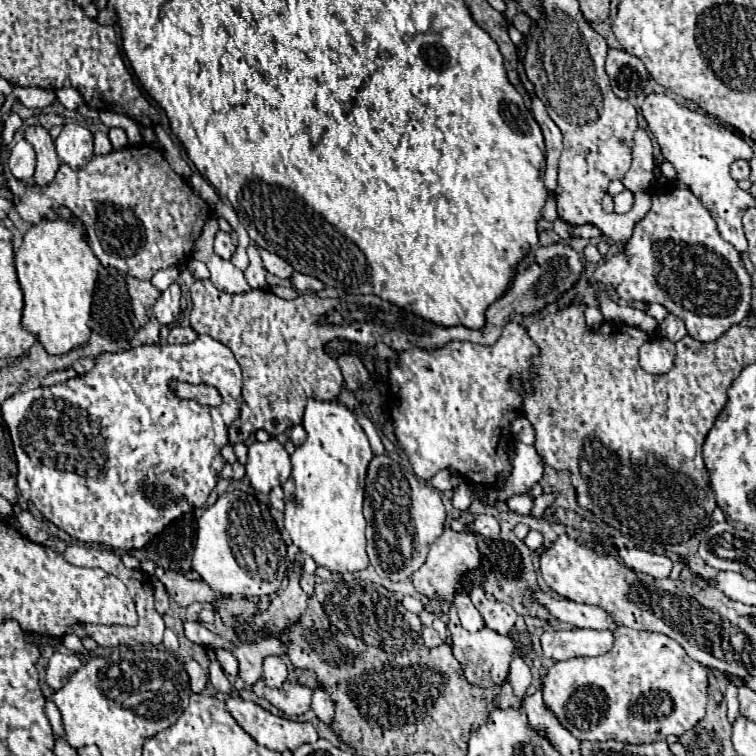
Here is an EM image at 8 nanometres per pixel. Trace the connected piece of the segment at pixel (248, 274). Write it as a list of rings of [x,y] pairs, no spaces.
[[[249,244],[247,246],[247,256],[251,260],[249,268],[245,270],[245,278],[249,282],[251,288],[261,288],[265,290],[267,288],[267,280],[265,280],[265,268],[263,268],[263,262],[261,262],[261,256],[257,254],[257,246],[255,244]]]

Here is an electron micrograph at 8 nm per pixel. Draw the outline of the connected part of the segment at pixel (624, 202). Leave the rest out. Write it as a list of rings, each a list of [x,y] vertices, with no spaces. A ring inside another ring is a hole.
[[[623,190],[621,194],[615,196],[615,212],[617,214],[623,214],[623,212],[629,212],[633,206],[633,192],[629,190]]]

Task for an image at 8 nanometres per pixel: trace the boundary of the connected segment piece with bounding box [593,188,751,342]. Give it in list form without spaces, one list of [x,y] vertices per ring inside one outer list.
[[[675,188],[665,194],[651,196],[651,210],[633,226],[631,238],[625,242],[623,250],[615,256],[603,260],[593,276],[597,282],[612,287],[625,302],[659,302],[671,314],[677,314],[691,338],[701,342],[713,342],[733,324],[739,324],[751,306],[751,278],[741,262],[741,256],[729,242],[725,242],[711,214],[699,202],[699,198],[689,188]]]

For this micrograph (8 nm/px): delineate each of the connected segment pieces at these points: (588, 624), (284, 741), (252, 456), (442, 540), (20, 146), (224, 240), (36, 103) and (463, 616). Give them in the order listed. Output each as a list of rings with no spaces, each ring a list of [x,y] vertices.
[[[543,590],[531,592],[531,598],[535,598],[537,602],[541,602],[543,606],[547,606],[547,610],[559,618],[565,620],[577,628],[593,628],[593,630],[615,630],[617,622],[611,614],[607,614],[603,608],[599,606],[589,606],[589,604],[577,604],[571,600],[555,600],[549,594],[545,594]]]
[[[229,696],[225,700],[225,710],[237,720],[237,724],[261,746],[269,750],[283,752],[285,748],[295,750],[301,744],[315,742],[315,728],[307,722],[293,722],[275,716],[255,702],[243,700],[241,696]]]
[[[269,438],[267,442],[253,442],[249,446],[245,468],[253,488],[263,494],[269,494],[291,476],[289,454],[275,438]]]
[[[477,514],[475,520],[463,532],[455,532],[449,526],[445,526],[443,534],[431,544],[425,564],[411,576],[415,590],[425,594],[429,600],[449,602],[449,594],[455,594],[459,588],[459,578],[481,566],[481,554],[477,550],[477,542],[481,538],[499,538],[499,524],[493,516]]]
[[[19,140],[11,152],[9,152],[9,170],[11,174],[17,178],[17,180],[31,180],[33,178],[33,172],[35,172],[35,150],[33,146],[29,146],[29,142],[25,140]]]
[[[217,232],[217,236],[215,236],[215,254],[221,256],[223,260],[231,260],[233,252],[235,252],[235,244],[233,244],[231,236],[225,234],[225,232]]]
[[[17,86],[13,90],[13,94],[27,108],[45,108],[45,106],[53,104],[53,100],[55,100],[53,90],[41,90],[41,88],[21,88],[21,86]]]
[[[465,592],[457,594],[457,596],[455,596],[455,606],[457,606],[457,612],[459,612],[461,626],[465,626],[469,632],[477,632],[477,630],[485,628],[483,616],[481,616],[479,610],[473,606],[469,594],[465,594]]]

